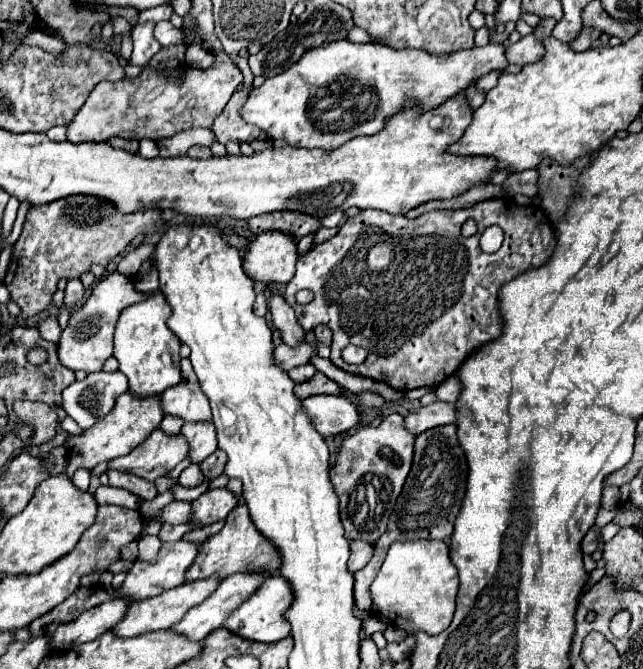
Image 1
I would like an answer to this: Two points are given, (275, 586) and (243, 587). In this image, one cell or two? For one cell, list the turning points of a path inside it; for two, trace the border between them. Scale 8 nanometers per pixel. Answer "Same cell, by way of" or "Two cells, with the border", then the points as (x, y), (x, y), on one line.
Two cells, with the border (222, 627), (225, 620), (229, 619), (231, 612), (234, 612), (249, 596), (252, 596), (258, 585), (261, 585), (267, 578), (270, 578), (270, 575)

